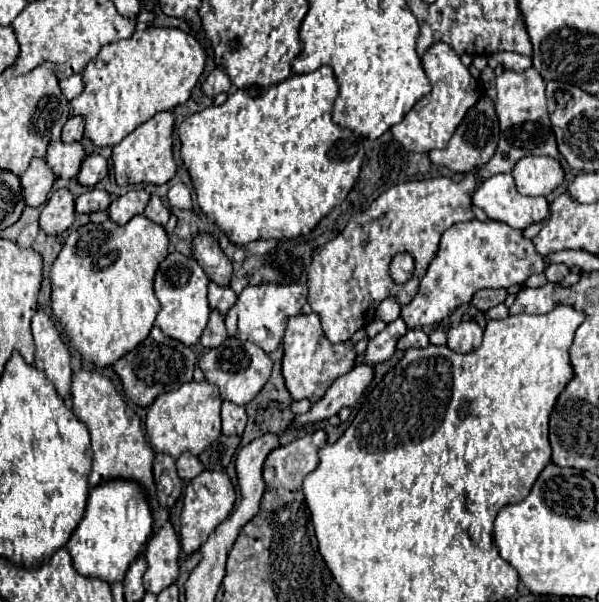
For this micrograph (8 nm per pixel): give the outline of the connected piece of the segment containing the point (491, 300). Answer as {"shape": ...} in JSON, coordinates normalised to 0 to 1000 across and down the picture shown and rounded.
{"shape":[[[803,480],[790,490],[790,507],[800,513],[800,517],[813,517],[816,510],[823,507],[833,507],[840,503],[846,493],[846,480]]]}

